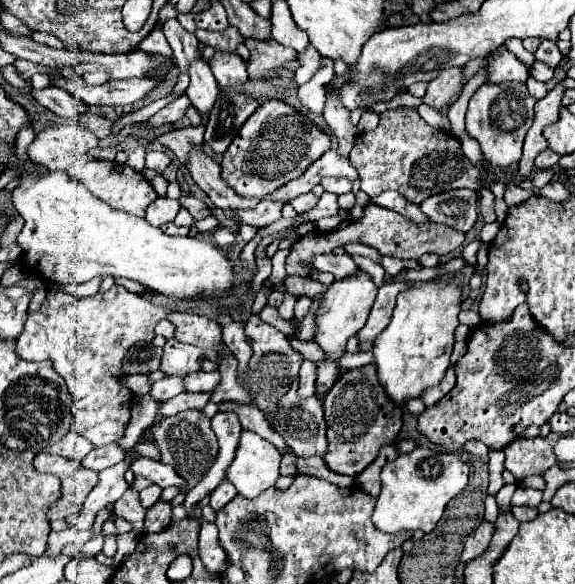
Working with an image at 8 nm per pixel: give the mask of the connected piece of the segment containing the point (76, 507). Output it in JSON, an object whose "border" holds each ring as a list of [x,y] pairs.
{"border":[[[46,451],[36,455],[34,469],[40,473],[54,473],[62,483],[62,497],[52,505],[48,513],[50,521],[68,519],[70,515],[82,511],[82,503],[86,501],[86,495],[98,483],[98,475],[94,471],[78,465],[72,459],[50,455]]]}

